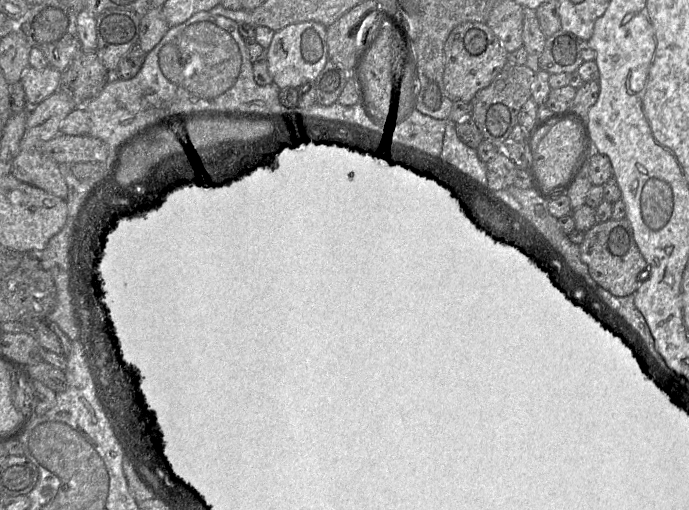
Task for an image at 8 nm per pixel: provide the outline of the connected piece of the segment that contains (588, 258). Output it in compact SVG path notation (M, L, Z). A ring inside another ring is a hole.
M626 218L596 223L587 230L580 244L580 254L591 277L614 296L625 297L635 293L650 274L648 263L636 245L633 229Z

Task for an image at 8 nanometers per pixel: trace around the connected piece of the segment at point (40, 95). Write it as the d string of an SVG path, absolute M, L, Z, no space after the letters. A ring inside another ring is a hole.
M47 66L44 69L28 67L20 78L28 106L40 104L47 97L58 91L62 73Z

